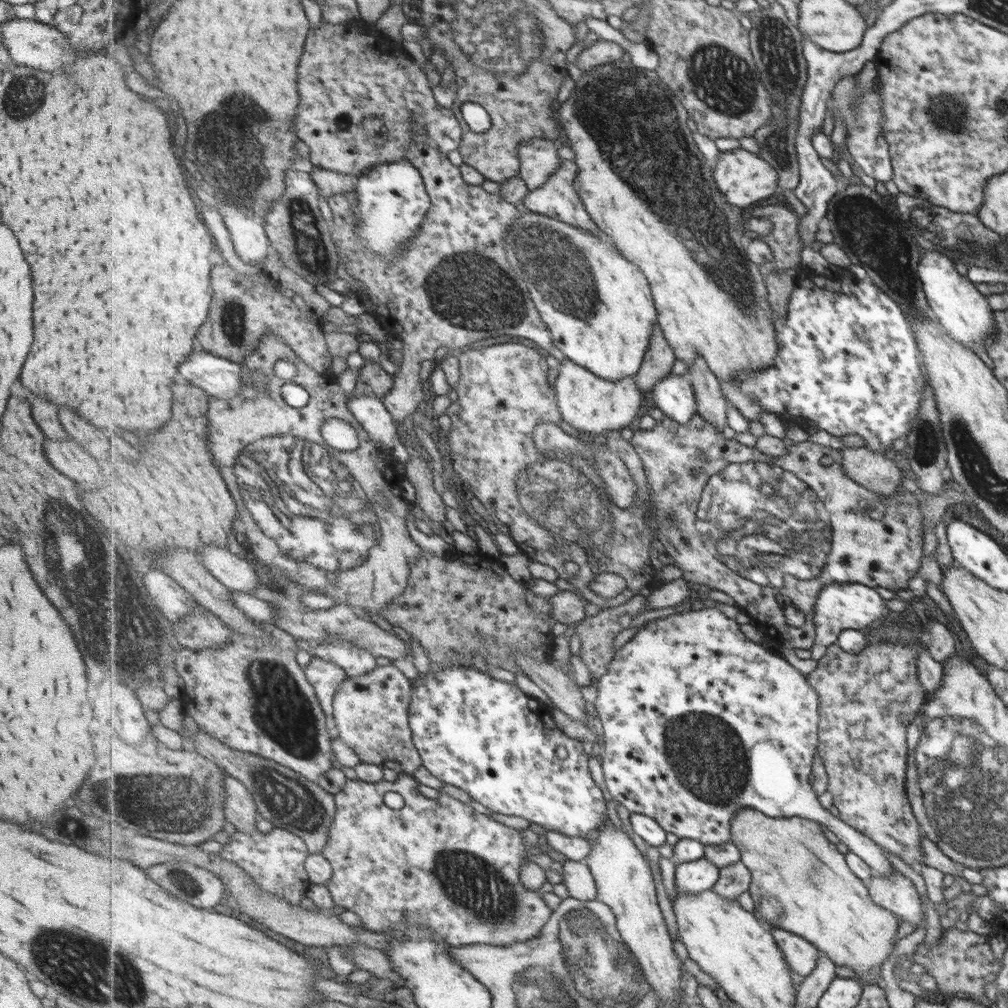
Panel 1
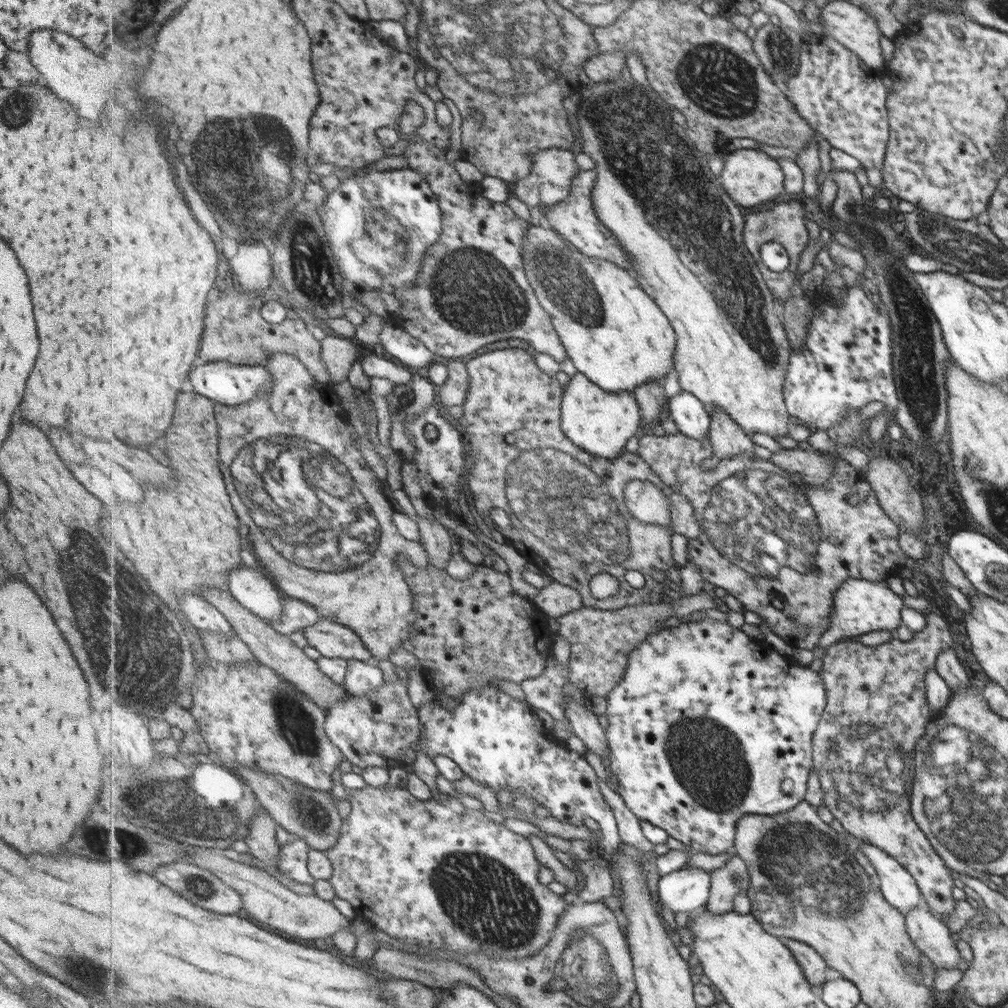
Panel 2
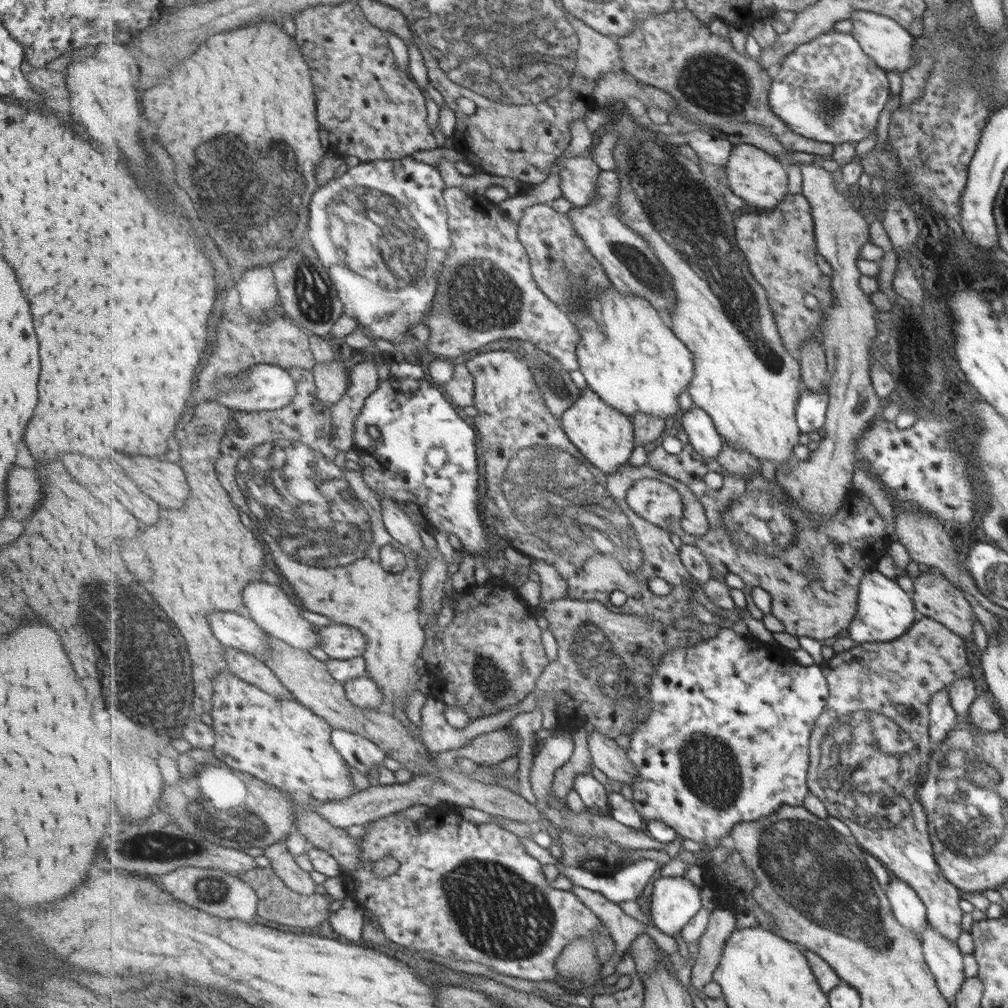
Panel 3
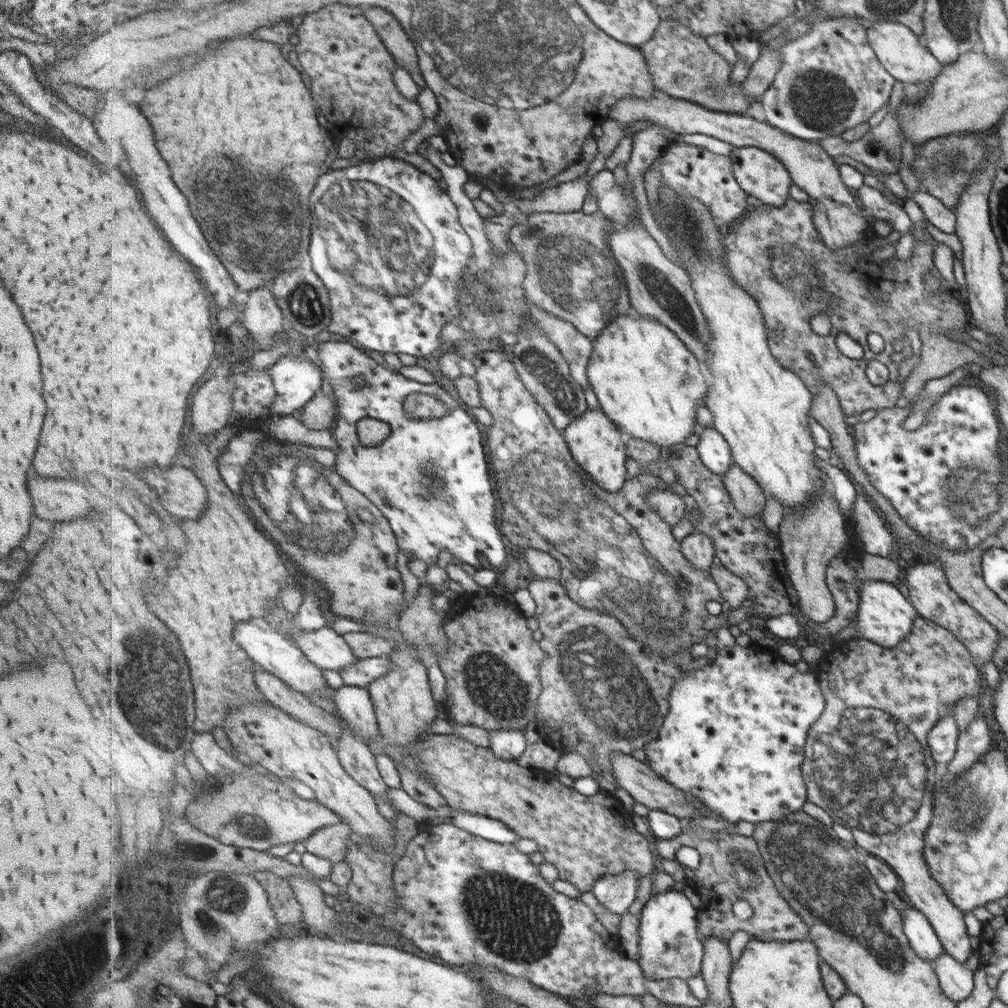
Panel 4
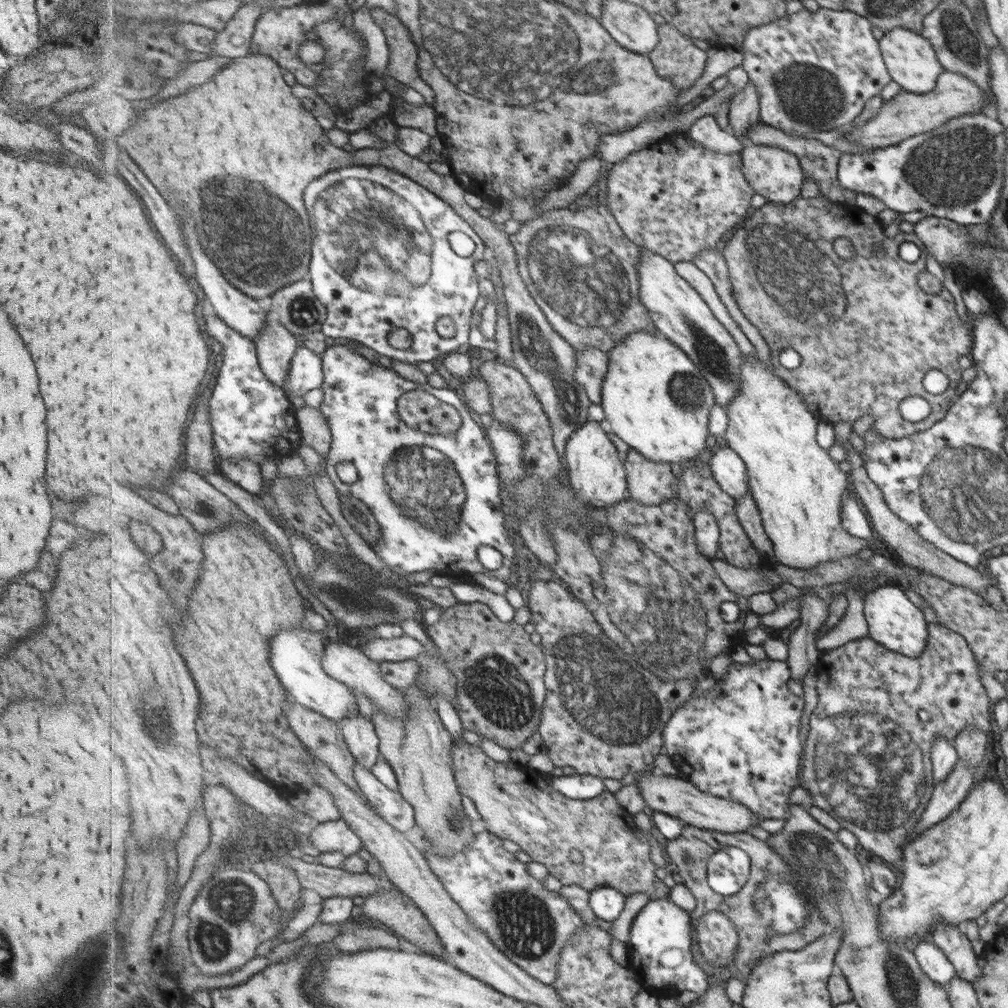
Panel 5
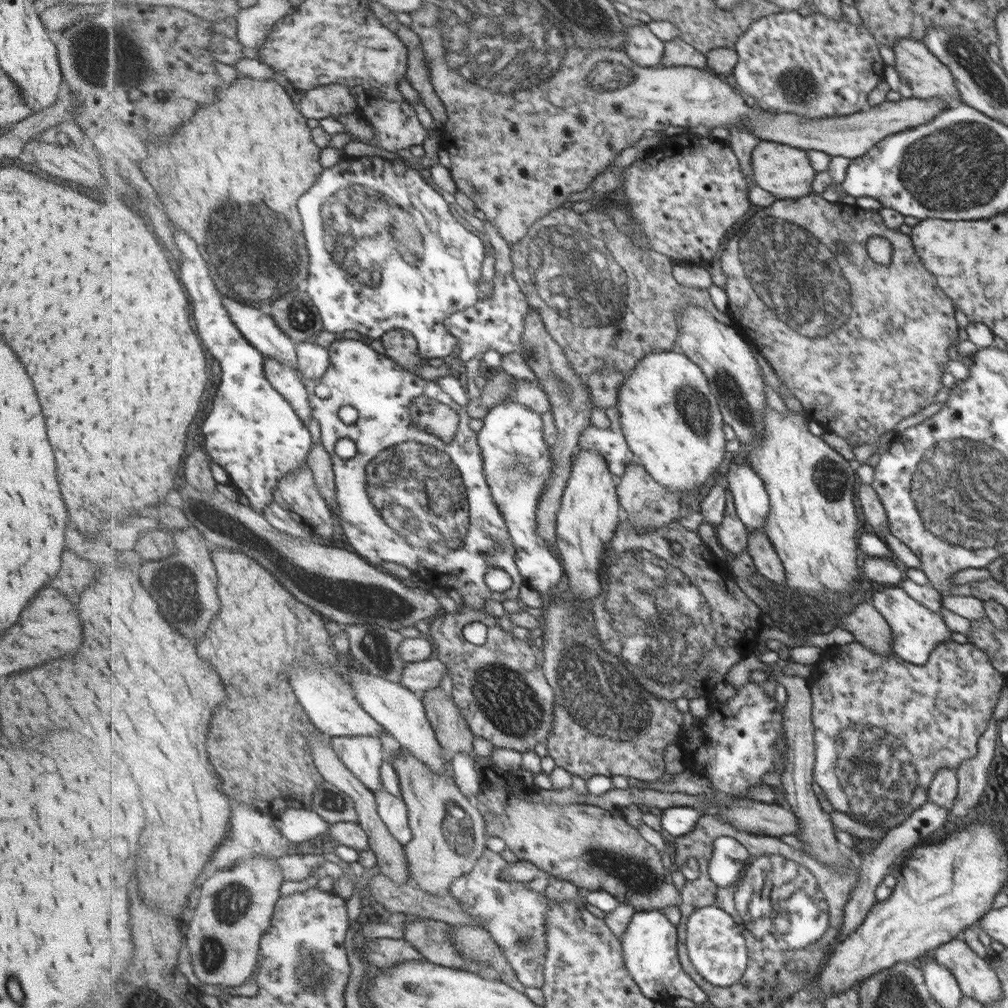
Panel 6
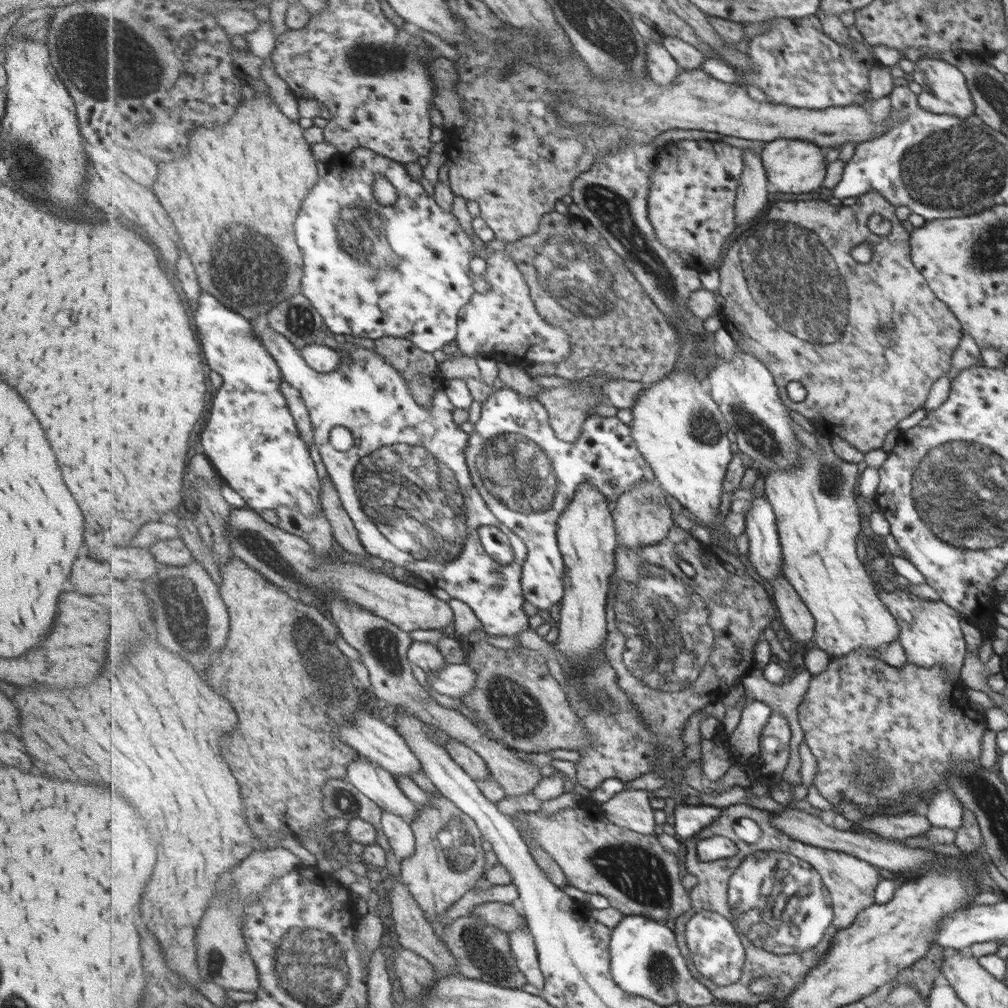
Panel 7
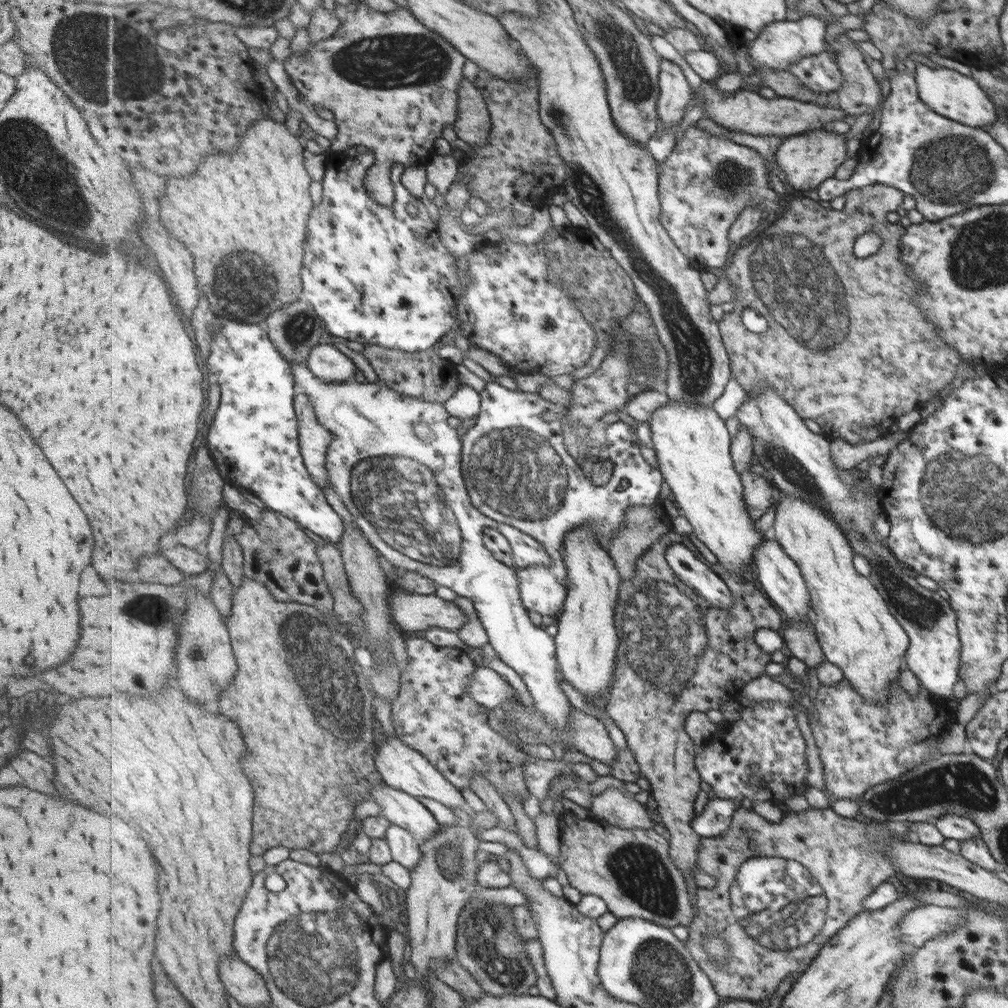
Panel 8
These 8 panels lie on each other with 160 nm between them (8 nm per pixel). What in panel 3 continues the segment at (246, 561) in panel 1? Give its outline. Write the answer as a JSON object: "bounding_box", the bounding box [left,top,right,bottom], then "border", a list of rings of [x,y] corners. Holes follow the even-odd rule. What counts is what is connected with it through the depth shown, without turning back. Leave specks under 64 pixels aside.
{"bounding_box":[243,581,320,650],"border":[[[264,581],[250,582],[243,591],[243,598],[249,610],[250,617],[269,635],[287,641],[290,645],[303,650],[313,650],[320,648],[320,631],[313,631],[311,624],[303,615],[301,610],[293,604],[291,596],[283,592],[279,585],[269,584]]]}

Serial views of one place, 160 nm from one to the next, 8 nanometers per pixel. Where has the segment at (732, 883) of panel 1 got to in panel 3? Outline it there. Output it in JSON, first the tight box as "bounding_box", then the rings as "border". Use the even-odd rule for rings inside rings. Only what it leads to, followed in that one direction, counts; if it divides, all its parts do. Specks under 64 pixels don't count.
{"bounding_box":[691,906,736,990],"border":[[[719,906],[710,913],[705,932],[699,940],[699,951],[691,970],[691,984],[698,990],[714,980],[714,972],[721,962],[725,944],[736,929],[735,912]]]}

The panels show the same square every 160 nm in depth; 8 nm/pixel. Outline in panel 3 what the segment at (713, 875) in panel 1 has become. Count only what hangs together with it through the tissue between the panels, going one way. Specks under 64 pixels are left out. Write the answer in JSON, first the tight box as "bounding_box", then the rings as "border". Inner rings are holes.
{"bounding_box":[650,876,702,938],"border":[[[682,876],[659,877],[650,898],[652,925],[672,938],[699,914],[702,889]]]}

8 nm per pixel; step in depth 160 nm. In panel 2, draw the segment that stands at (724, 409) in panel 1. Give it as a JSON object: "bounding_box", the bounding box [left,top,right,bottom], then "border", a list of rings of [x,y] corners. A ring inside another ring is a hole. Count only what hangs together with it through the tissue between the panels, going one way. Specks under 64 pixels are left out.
{"bounding_box":[709,409,755,460],"border":[[[709,409],[711,428],[709,437],[714,446],[716,460],[735,458],[755,448],[746,430],[723,409]]]}

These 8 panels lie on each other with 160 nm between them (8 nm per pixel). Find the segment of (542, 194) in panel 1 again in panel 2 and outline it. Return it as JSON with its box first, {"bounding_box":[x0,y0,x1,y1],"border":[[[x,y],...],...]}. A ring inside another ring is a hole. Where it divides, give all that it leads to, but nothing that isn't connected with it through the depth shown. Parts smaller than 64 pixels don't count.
{"bounding_box":[544,170,636,276],"border":[[[595,170],[579,171],[579,174],[573,178],[571,196],[555,205],[545,205],[544,217],[549,219],[551,228],[560,233],[569,244],[572,244],[583,254],[591,256],[591,258],[601,258],[601,260],[617,263],[636,276],[636,270],[632,266],[631,255],[625,251],[625,248],[621,247],[621,243],[617,241],[617,237],[615,237],[610,228],[599,221],[599,216],[597,216],[597,211],[595,211],[593,188],[595,188],[597,178],[599,178],[599,175],[597,175]]]}

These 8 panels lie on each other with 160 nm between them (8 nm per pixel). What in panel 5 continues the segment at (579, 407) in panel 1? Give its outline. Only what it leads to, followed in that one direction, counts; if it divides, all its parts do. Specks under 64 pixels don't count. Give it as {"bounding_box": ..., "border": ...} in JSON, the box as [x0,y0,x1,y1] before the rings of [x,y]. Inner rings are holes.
{"bounding_box":[566,421,629,508],"border":[[[587,421],[579,427],[566,444],[566,464],[569,468],[570,482],[576,497],[589,508],[603,508],[620,503],[629,497],[629,480],[626,466],[619,460],[617,446],[607,434],[608,426],[604,422]]]}

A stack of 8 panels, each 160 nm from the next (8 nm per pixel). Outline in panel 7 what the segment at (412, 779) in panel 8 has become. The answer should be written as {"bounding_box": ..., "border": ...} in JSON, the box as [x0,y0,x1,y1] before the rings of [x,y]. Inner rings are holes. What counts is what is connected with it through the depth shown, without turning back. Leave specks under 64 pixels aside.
{"bounding_box":[339,707,425,777],"border":[[[365,707],[359,709],[355,715],[355,722],[353,722],[353,724],[345,724],[345,726],[339,730],[339,735],[347,744],[350,744],[353,748],[356,748],[361,756],[371,759],[383,768],[390,770],[394,776],[409,777],[408,774],[413,774],[413,772],[419,771],[425,774],[424,770],[422,770],[421,761],[417,758],[417,755],[412,751],[412,748],[406,743],[406,740],[396,730],[396,728],[387,726],[387,724],[383,722],[383,719],[377,720],[377,718],[371,714],[369,707],[367,709]]]}

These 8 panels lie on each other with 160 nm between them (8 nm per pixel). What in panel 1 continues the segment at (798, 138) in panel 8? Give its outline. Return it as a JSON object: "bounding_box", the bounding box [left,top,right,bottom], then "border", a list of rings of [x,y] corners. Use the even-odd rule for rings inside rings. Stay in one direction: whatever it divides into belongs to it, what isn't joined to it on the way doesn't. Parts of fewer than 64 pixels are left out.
{"bounding_box":[713,148,777,208],"border":[[[740,148],[720,152],[717,162],[714,162],[713,165],[715,180],[719,184],[719,189],[733,206],[747,208],[759,200],[769,198],[777,188],[777,173],[773,167],[753,152]]]}

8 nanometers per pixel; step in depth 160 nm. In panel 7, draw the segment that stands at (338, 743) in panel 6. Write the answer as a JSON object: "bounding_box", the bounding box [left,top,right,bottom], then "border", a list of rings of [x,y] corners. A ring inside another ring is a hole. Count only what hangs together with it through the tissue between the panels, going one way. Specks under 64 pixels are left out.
{"bounding_box":[347,757,420,824],"border":[[[355,757],[349,762],[347,780],[383,810],[394,812],[412,824],[418,817],[420,807],[403,794],[394,774],[371,759]]]}

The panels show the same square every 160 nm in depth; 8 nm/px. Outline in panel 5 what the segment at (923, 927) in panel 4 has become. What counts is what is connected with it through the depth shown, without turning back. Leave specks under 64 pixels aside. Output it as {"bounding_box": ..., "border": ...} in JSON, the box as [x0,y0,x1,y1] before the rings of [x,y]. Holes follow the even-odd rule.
{"bounding_box":[912,938,955,988],"border":[[[929,938],[918,940],[912,943],[912,946],[923,972],[940,987],[946,988],[949,979],[955,975],[954,968],[939,947],[935,946]]]}

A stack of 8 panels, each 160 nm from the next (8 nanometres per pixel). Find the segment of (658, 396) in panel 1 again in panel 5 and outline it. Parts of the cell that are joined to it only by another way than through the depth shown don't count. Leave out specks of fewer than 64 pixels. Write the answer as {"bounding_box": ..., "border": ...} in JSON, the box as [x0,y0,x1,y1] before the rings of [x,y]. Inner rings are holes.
{"bounding_box":[710,444,751,500],"border":[[[723,444],[713,451],[710,467],[715,480],[736,500],[751,493],[747,465],[735,449]]]}

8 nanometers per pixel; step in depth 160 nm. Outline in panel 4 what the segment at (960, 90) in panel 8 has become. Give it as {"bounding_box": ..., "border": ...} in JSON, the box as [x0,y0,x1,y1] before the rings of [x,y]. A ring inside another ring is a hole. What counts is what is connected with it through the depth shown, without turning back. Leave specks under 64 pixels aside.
{"bounding_box":[867,21,943,85],"border":[[[875,21],[867,28],[867,38],[878,61],[887,69],[887,74],[891,74],[895,80],[904,85],[931,81],[943,67],[943,64],[925,47],[925,44],[918,41],[918,35],[904,24]]]}

